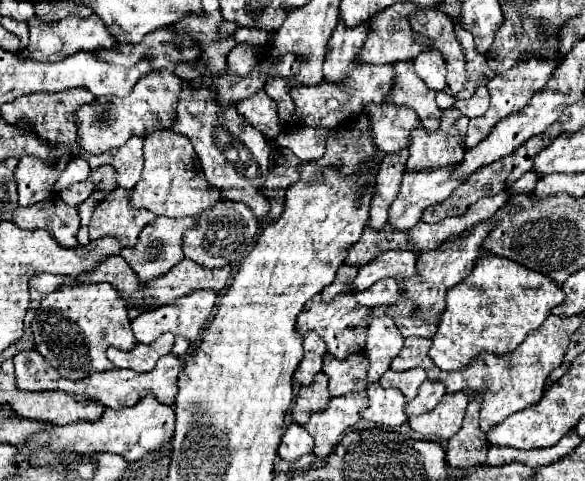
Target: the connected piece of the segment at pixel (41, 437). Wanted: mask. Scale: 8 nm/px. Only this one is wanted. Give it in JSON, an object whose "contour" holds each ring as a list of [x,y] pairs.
{"contour":[[[144,396],[134,406],[110,410],[106,408],[102,418],[96,422],[76,422],[68,426],[54,426],[48,432],[40,432],[32,436],[30,450],[18,452],[16,462],[26,462],[28,454],[34,446],[50,446],[54,452],[70,450],[70,452],[114,452],[122,454],[126,460],[136,462],[142,460],[146,454],[160,450],[166,446],[174,436],[174,410],[166,404],[160,404],[154,396]]]}

